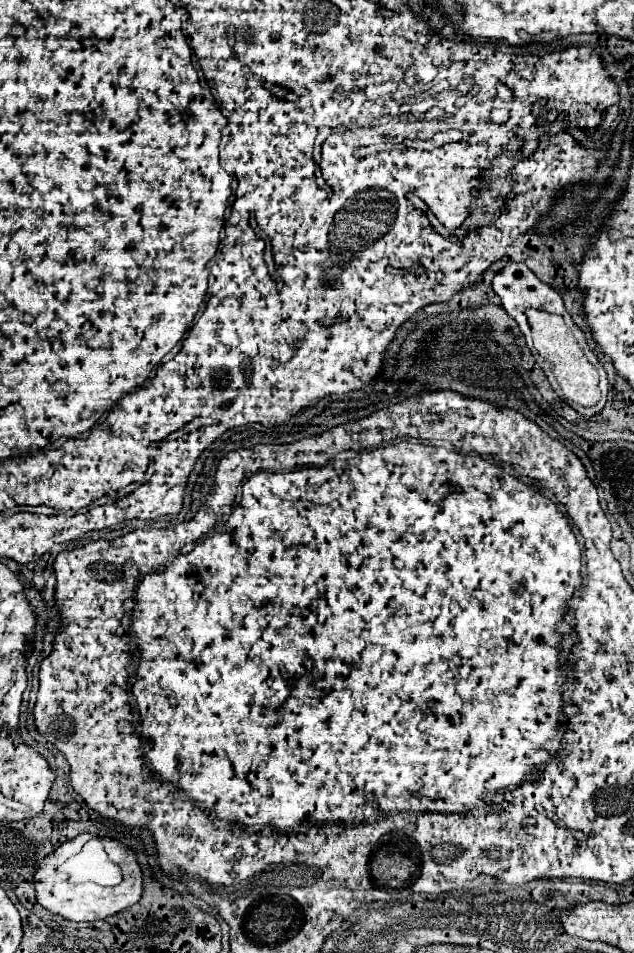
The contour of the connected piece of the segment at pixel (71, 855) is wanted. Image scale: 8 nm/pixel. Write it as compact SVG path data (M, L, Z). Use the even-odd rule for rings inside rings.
M81 834L61 844L35 872L37 902L49 912L75 922L93 922L113 916L139 902L143 894L143 874L137 854L123 842Z

